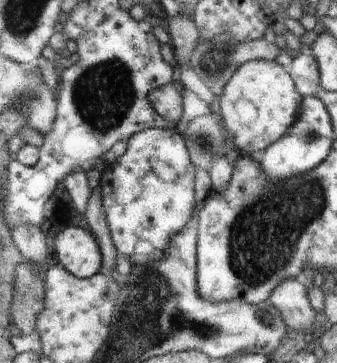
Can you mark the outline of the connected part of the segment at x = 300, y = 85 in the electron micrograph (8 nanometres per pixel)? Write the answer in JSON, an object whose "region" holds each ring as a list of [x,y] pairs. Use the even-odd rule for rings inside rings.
{"region":[[[303,52],[289,64],[292,80],[302,98],[316,97],[321,89],[320,70],[316,58],[310,53]]]}

